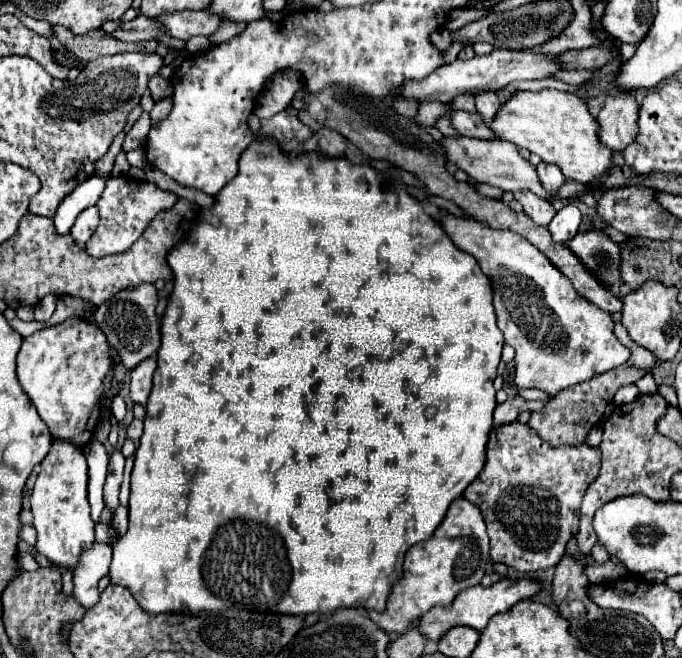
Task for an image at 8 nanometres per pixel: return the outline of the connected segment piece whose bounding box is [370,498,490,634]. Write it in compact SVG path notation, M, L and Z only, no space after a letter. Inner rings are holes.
M458 498L454 504L450 504L450 508L448 508L448 512L446 512L446 518L444 518L444 520L442 520L442 524L436 528L436 532L432 534L432 538L430 538L430 540L424 540L424 542L420 542L420 544L414 544L414 546L412 546L412 548L406 552L406 560L404 560L404 578L402 578L402 580L396 584L396 588L392 588L392 594L390 594L390 598L388 598L388 606L386 606L386 610L384 610L384 612L370 612L370 618L372 618L372 620L374 620L374 622L376 622L376 624L378 624L382 630L386 630L386 632L398 632L398 634L402 634L402 632L406 632L406 630L412 626L412 622L414 622L414 620L418 620L418 618L420 618L422 614L426 614L428 610L432 610L432 608L436 608L436 606L450 608L450 606L452 606L452 602L454 602L454 598L458 596L458 592L460 592L460 590L464 590L464 588L472 588L472 586L478 586L478 584L480 584L480 580L482 580L482 578L484 578L484 574L486 574L486 566L488 566L488 562L490 562L490 538L488 538L488 534L486 534L486 522L484 522L484 518L482 518L482 512L480 512L480 508L478 508L478 506L470 504L466 498ZM452 518L454 518L454 520L458 520L458 524L454 524L454 526L456 526L456 532L454 532L454 536L458 536L458 538L452 538Z

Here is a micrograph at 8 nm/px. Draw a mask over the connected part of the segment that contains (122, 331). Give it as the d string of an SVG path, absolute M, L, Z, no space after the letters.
M138 284L134 288L120 290L108 302L98 306L94 320L106 334L110 346L118 352L118 360L132 370L138 362L156 356L160 348L160 318L156 314L158 292L154 284Z

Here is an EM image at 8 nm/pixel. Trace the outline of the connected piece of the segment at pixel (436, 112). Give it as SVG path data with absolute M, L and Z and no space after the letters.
M424 102L424 104L420 104L416 120L424 126L432 126L438 116L450 116L448 106L440 104L440 102Z

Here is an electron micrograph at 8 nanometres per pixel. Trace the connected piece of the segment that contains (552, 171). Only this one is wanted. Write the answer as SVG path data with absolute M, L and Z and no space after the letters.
M540 162L536 170L538 170L538 176L540 176L540 182L542 182L544 190L548 192L548 198L552 200L552 198L556 196L556 192L560 190L560 186L566 182L564 176L560 174L560 168L556 168L556 166L546 166L544 162Z

